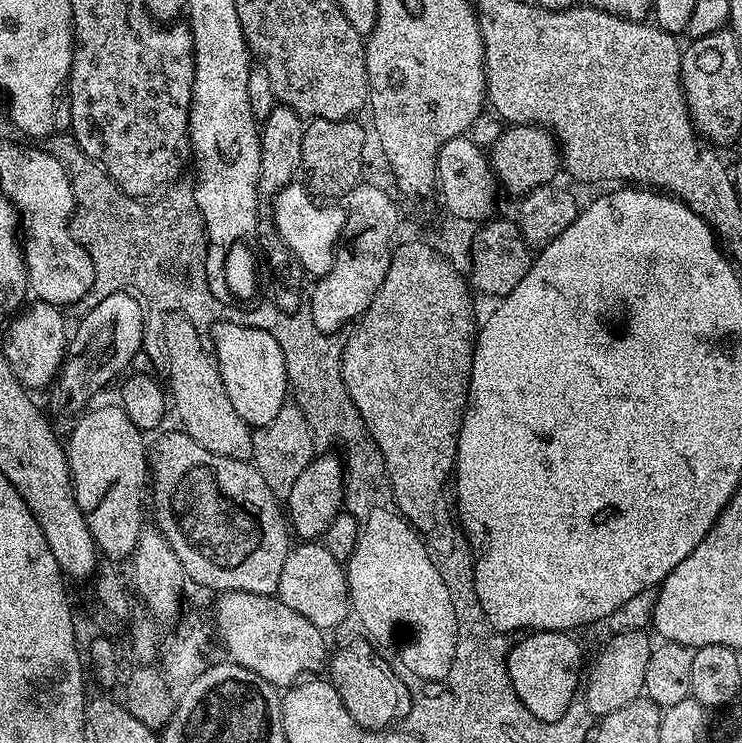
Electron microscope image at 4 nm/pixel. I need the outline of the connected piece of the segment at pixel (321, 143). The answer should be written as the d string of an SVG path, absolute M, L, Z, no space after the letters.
M318 118L308 120L302 138L303 175L308 175L306 184L317 197L347 197L348 193L361 183L360 171L364 168L364 128L359 119L327 120Z

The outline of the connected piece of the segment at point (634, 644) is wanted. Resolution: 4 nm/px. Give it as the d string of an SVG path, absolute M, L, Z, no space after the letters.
M647 631L617 632L607 637L609 640L605 642L604 649L597 654L592 669L589 672L587 669L586 684L588 680L588 689L584 693L582 692L582 699L588 705L588 710L593 717L599 718L614 710L622 710L622 706L626 706L626 702L641 699L646 682L646 666L650 663L650 654L654 647L653 641L648 641L648 635Z

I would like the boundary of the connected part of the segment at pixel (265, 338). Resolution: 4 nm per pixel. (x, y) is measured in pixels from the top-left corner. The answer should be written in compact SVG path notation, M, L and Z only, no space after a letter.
M222 321L212 327L210 348L222 374L226 394L230 394L230 402L234 402L234 410L238 410L253 429L273 422L290 396L286 358L274 334L252 324L235 325L234 322Z

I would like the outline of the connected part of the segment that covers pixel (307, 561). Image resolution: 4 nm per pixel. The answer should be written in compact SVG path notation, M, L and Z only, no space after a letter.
M300 542L289 551L286 562L282 566L282 578L275 595L290 610L298 610L302 618L306 618L314 626L322 630L336 628L350 616L345 565L320 542Z

